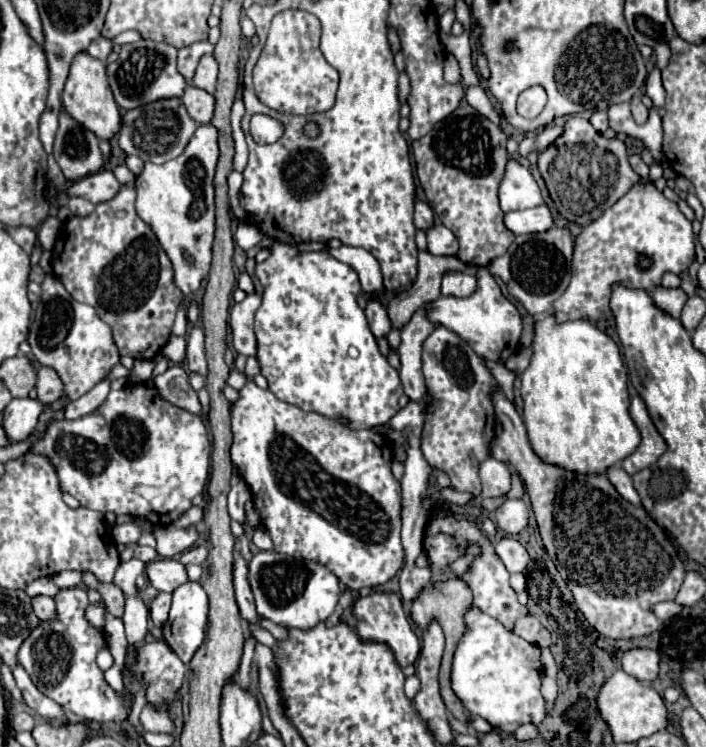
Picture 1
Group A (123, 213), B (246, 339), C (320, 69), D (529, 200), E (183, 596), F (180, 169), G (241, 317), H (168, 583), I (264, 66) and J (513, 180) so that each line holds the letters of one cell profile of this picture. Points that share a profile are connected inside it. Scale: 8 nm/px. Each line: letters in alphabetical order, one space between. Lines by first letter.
A
B G
C I
D J
E
F
H

